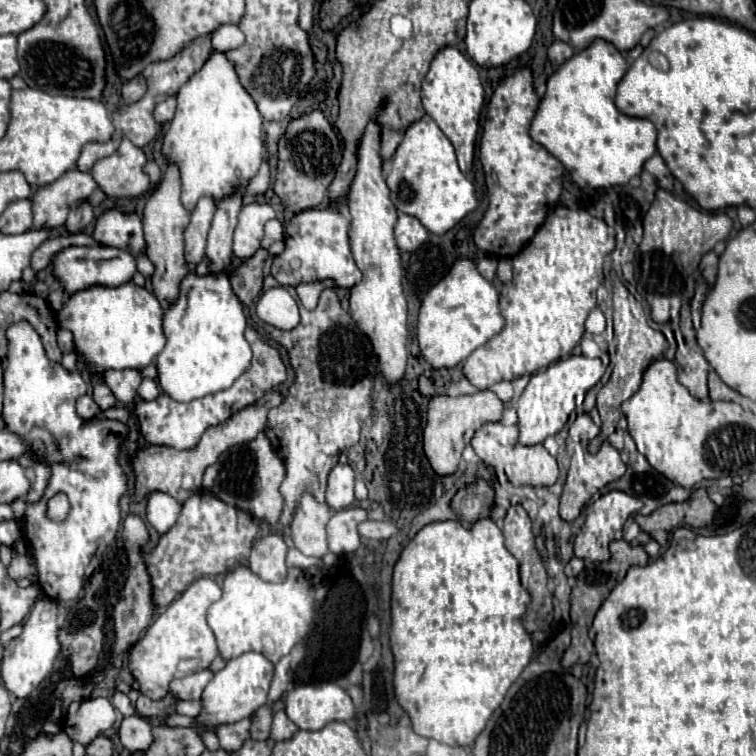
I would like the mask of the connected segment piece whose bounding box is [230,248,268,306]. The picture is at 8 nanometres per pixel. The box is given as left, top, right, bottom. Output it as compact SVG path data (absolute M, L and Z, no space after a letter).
M260 248L252 258L248 258L232 276L230 276L230 282L232 282L232 288L234 292L238 294L240 302L250 306L258 296L260 296L260 290L262 290L262 268L264 268L264 262L266 262L266 248Z

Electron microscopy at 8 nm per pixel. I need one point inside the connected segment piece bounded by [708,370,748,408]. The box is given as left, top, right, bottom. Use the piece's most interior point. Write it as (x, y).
(718, 390)

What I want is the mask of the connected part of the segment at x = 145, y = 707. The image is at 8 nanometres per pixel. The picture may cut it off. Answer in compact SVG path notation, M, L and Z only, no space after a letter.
M168 692L162 700L150 700L146 696L140 696L136 702L136 710L138 710L140 718L150 720L150 724L154 728L158 728L158 726L166 724L164 720L170 714L176 714L176 702L178 702L178 698L172 692Z

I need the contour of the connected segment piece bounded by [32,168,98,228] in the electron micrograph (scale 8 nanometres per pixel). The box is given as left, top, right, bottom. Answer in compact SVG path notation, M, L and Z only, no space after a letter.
M78 168L68 170L56 182L40 188L32 198L34 226L32 228L58 228L66 222L70 206L88 196L98 188L90 172Z

